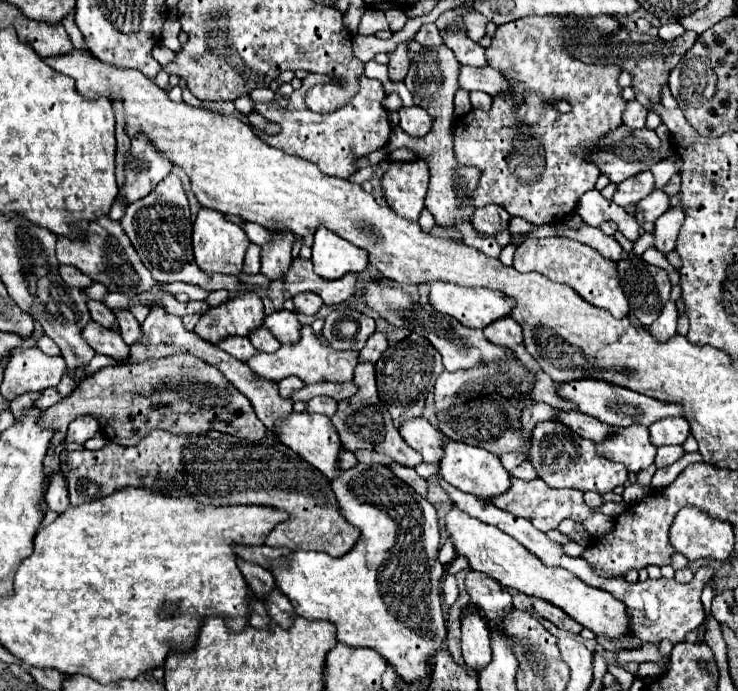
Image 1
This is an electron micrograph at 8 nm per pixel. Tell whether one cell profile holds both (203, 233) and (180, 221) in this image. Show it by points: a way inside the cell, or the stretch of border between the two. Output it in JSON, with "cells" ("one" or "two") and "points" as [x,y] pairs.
{"cells":"two","points":[[193,223],[191,241],[193,244],[193,255],[198,268],[202,272],[211,275],[219,273],[237,275]]}

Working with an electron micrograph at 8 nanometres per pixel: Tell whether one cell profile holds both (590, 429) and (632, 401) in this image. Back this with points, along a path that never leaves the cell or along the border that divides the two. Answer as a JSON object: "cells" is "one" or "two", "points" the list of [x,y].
{"cells":"two","points":[[576,410],[578,412],[581,412],[582,414],[592,416],[593,419],[600,420],[601,423],[609,424],[609,427],[614,427],[616,430]]}

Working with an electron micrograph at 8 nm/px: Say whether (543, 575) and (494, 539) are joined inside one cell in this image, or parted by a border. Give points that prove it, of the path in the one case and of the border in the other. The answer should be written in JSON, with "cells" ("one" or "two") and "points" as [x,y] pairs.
{"cells":"one","points":[[517,562]]}

